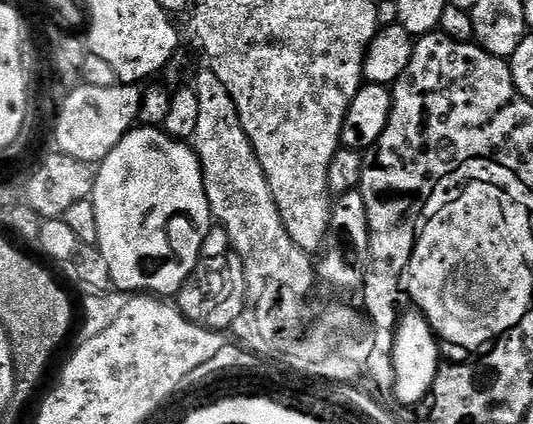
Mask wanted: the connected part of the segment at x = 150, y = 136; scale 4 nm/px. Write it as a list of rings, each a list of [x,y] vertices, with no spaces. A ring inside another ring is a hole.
[[[135,126],[123,137],[120,145],[116,145],[116,149],[112,149],[112,153],[97,164],[92,198],[98,230],[96,245],[104,253],[104,261],[108,261],[108,273],[112,273],[114,287],[119,292],[149,293],[155,297],[177,296],[184,281],[199,266],[200,249],[212,226],[208,197],[204,193],[202,166],[193,146],[189,142],[173,139],[161,126]],[[185,219],[186,228],[182,235],[186,239],[179,241],[178,247],[182,251],[177,251],[170,235],[178,231],[174,223],[182,223]]]

